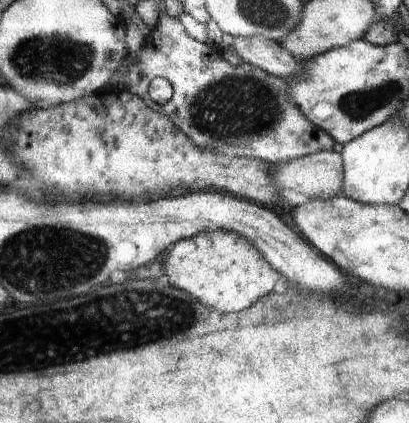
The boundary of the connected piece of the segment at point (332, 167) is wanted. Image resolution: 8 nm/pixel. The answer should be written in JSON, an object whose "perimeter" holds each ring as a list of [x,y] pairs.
{"perimeter":[[[321,150],[316,154],[294,159],[287,163],[272,164],[270,174],[274,175],[274,182],[285,189],[299,191],[312,200],[319,198],[321,201],[333,199],[341,194],[344,183],[343,157],[333,150]]]}

